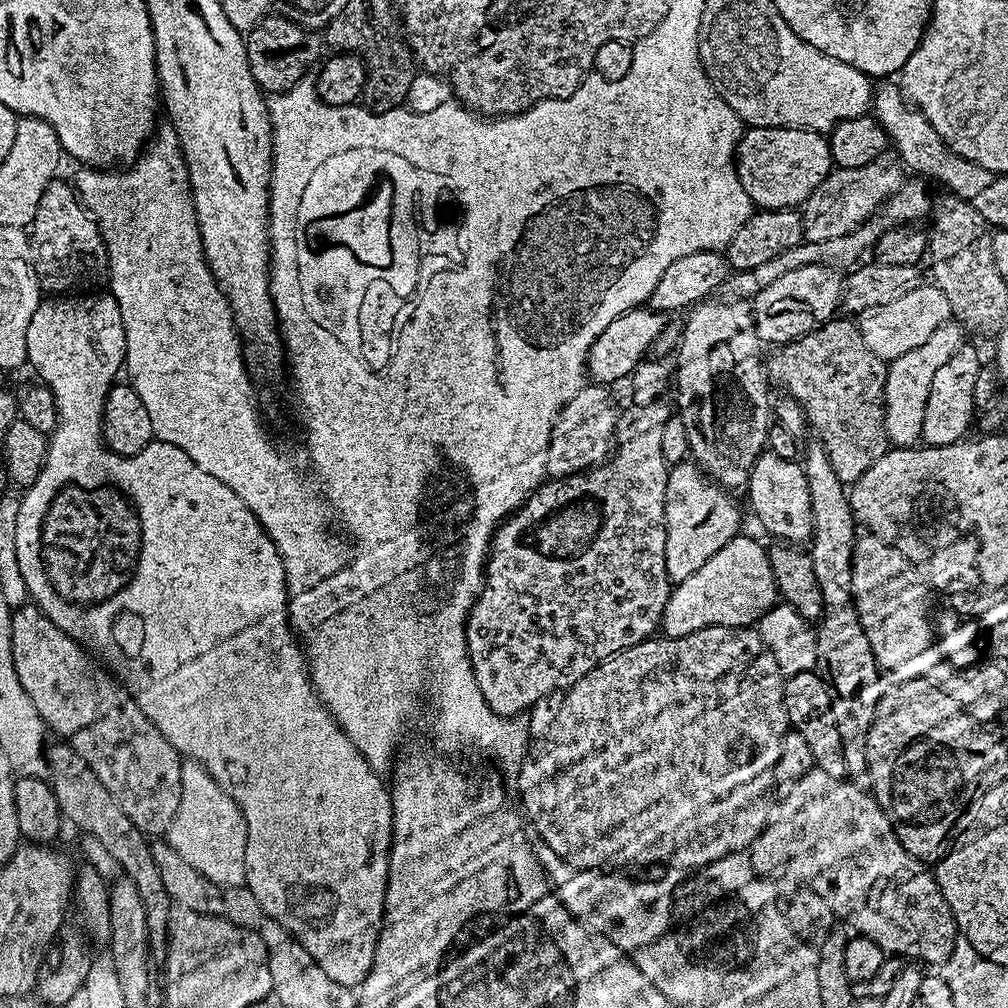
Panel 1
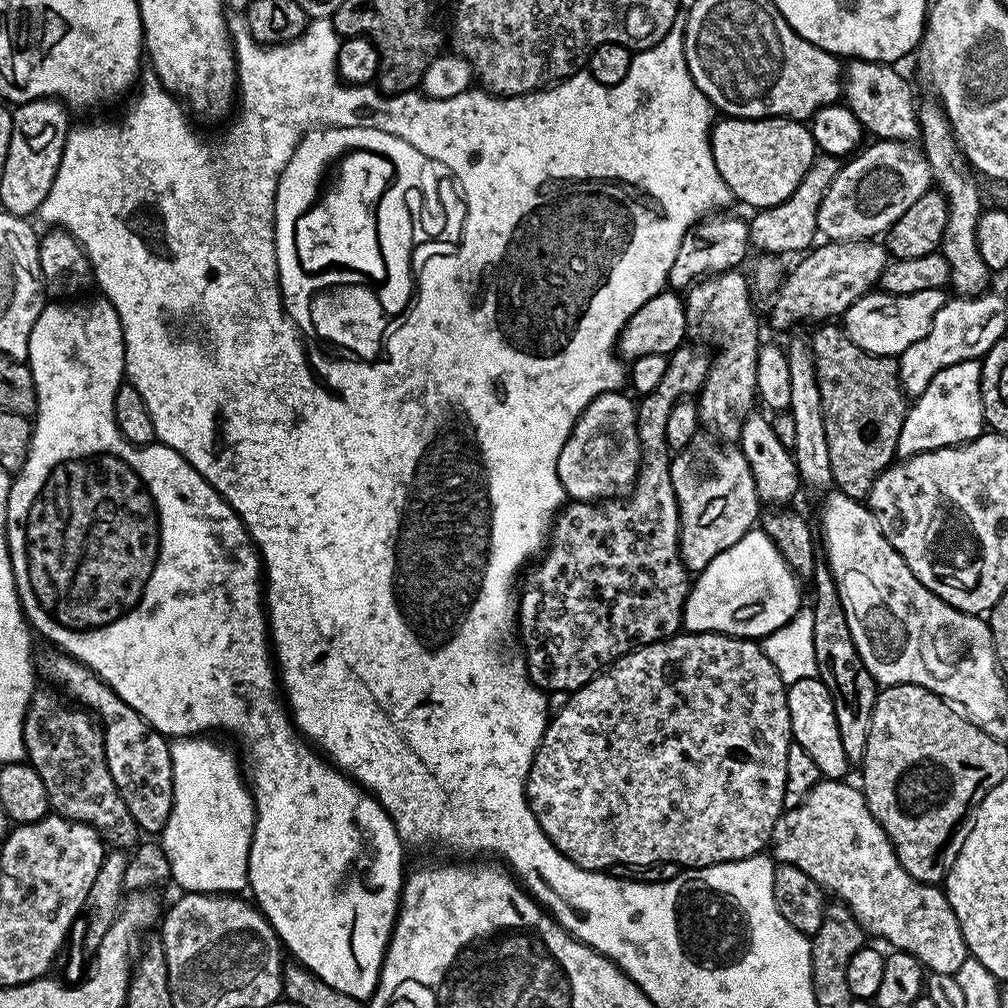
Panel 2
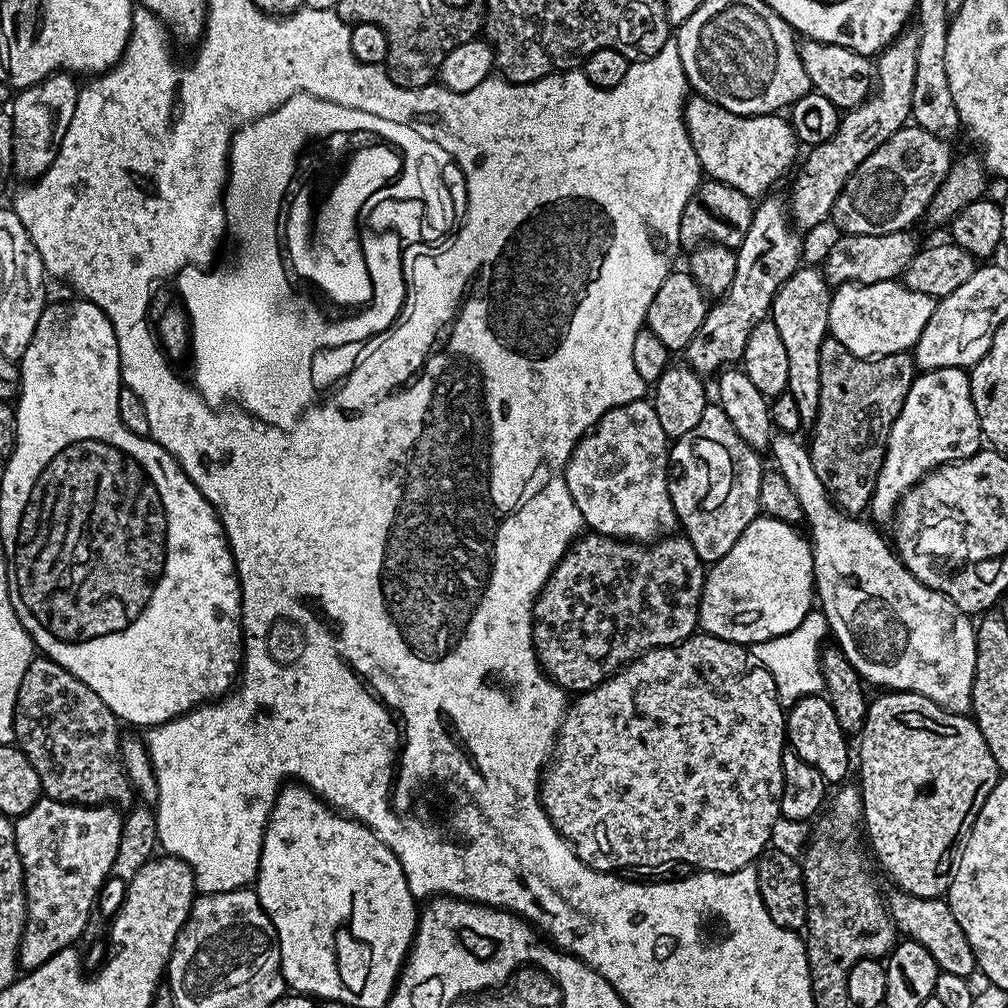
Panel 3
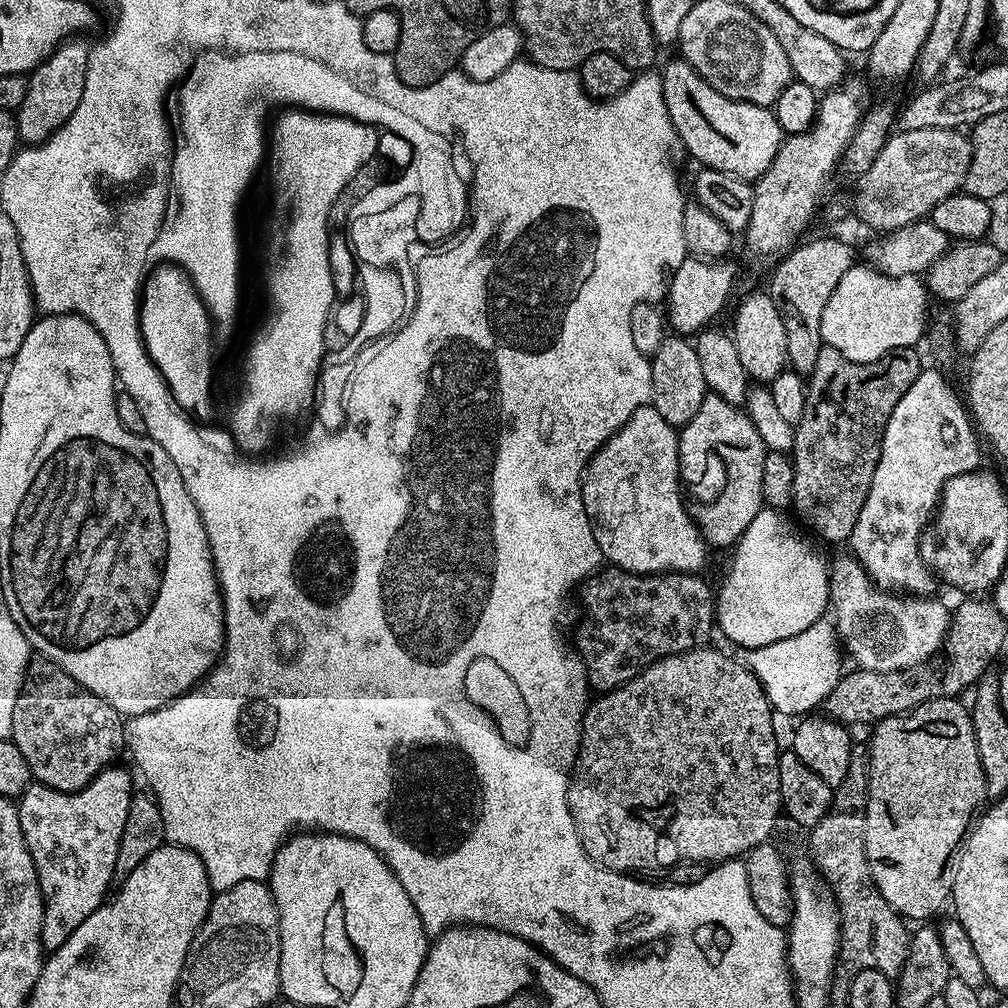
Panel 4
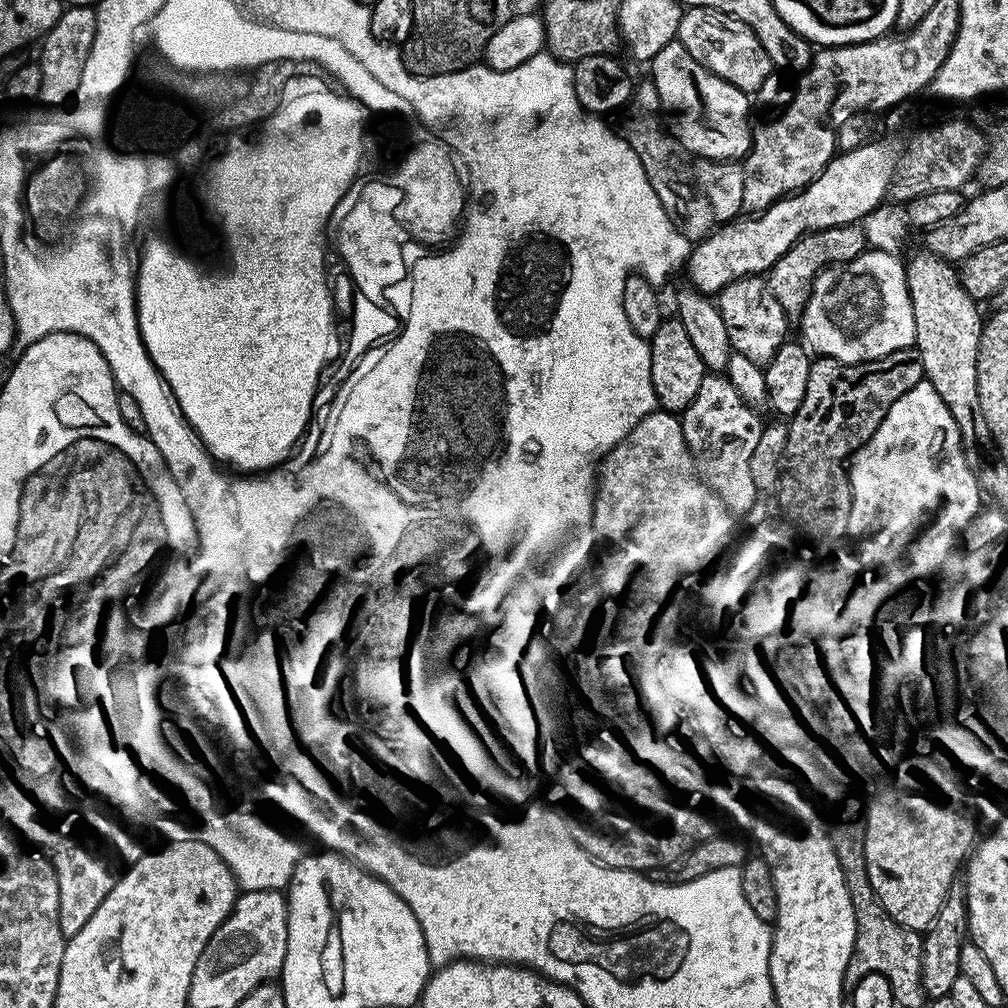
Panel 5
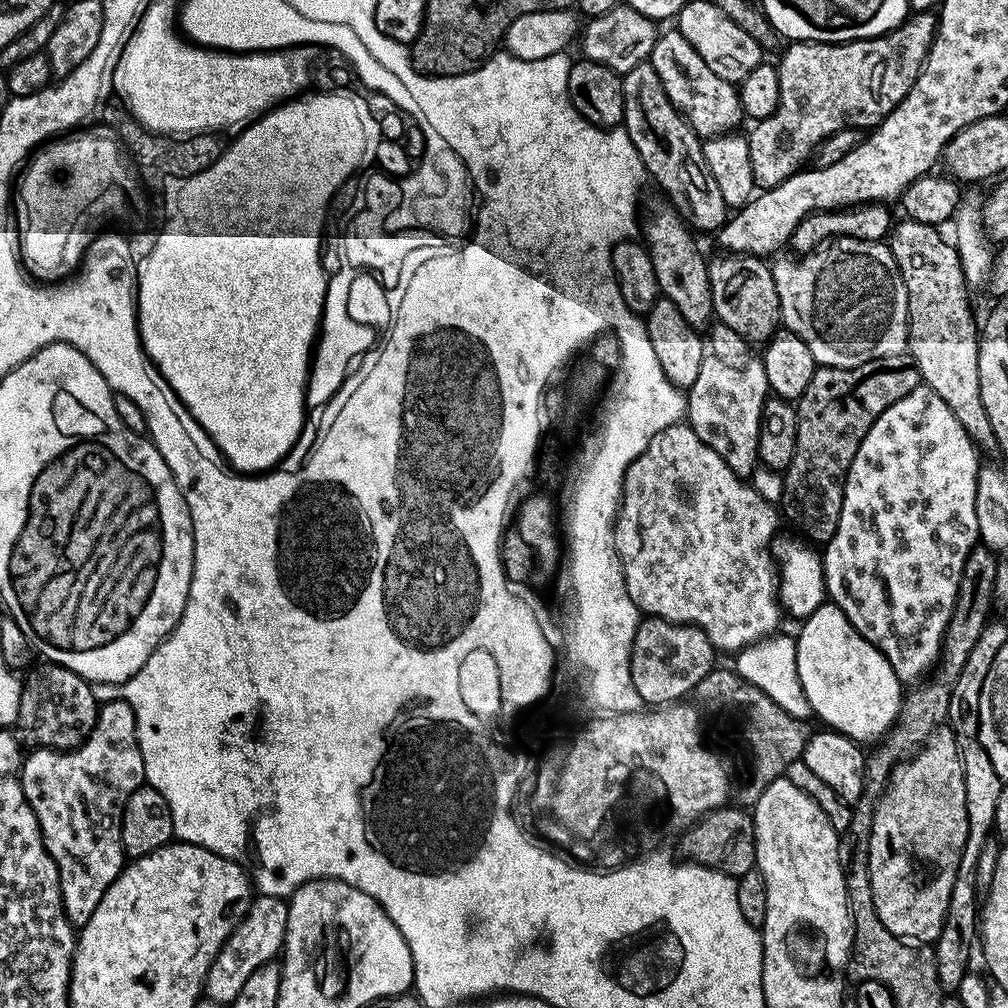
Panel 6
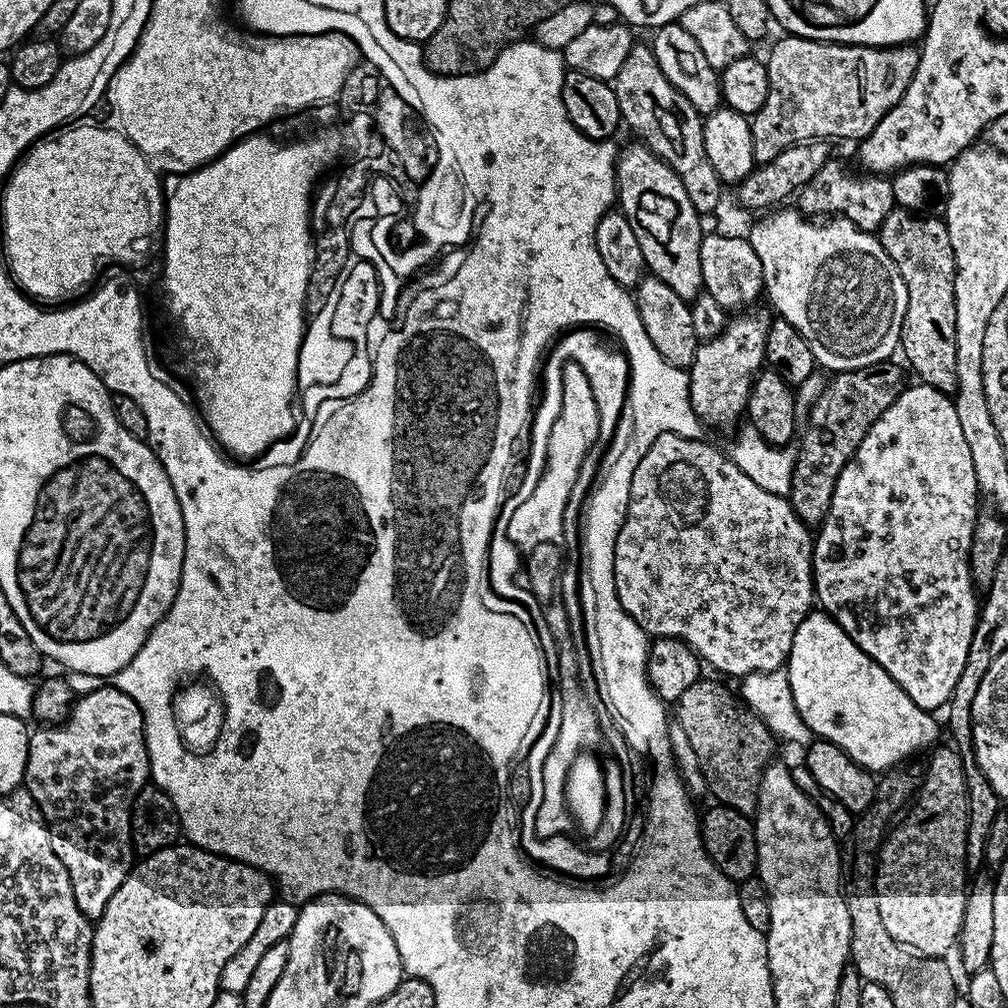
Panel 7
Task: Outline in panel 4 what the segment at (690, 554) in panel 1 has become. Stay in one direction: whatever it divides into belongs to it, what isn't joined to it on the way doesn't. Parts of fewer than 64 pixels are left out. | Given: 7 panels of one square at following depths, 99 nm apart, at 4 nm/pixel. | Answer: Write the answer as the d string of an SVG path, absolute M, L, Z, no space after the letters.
M707 395L698 414L679 429L680 482L700 535L713 549L731 549L760 513L765 446L743 407Z

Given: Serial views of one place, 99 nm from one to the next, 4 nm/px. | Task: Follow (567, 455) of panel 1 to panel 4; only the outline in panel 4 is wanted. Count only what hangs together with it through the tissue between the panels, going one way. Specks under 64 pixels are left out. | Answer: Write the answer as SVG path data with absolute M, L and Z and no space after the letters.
M645 406L634 410L621 428L593 454L584 470L582 502L600 547L600 555L609 565L624 572L650 576L662 572L699 573L710 548L686 507L680 482L680 437L658 410Z

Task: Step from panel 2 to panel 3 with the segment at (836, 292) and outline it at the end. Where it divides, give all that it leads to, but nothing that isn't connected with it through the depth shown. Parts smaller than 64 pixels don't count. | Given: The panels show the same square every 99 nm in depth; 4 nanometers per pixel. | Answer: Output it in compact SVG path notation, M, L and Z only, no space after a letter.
M905 230L890 234L837 235L834 248L822 263L822 271L829 285L873 284L903 277L918 251L918 243L910 233Z

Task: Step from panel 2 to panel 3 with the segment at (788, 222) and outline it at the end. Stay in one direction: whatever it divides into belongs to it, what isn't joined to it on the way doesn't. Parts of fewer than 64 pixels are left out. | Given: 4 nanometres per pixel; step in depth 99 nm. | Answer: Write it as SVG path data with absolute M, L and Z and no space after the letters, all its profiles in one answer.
M905 30L875 57L876 70L873 93L858 107L849 109L840 119L839 128L835 135L826 142L811 145L807 149L808 157L799 161L795 169L796 181L792 184L792 200L790 196L790 219L797 229L807 230L818 223L827 221L832 214L832 207L837 201L842 187L854 172L883 142L889 140L900 128L907 125L911 119L915 65L918 63L918 35L915 31Z

